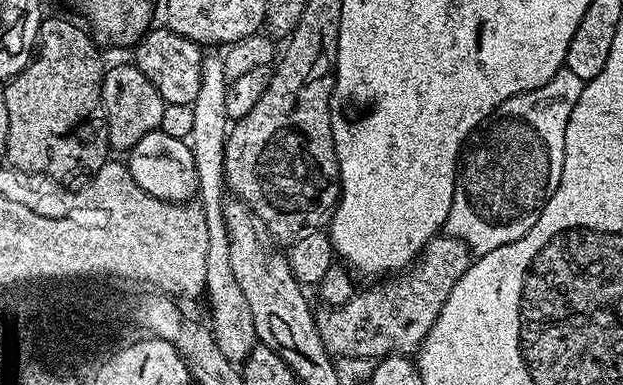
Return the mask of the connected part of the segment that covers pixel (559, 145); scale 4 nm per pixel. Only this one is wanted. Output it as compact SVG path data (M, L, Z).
M566 70L559 72L545 86L532 92L522 92L505 102L482 125L475 129L461 156L461 167L455 177L453 202L447 215L445 232L467 243L476 257L497 250L509 242L517 242L541 218L541 210L557 190L561 182L561 170L565 158L565 126L569 126L569 114L581 98L585 81Z

